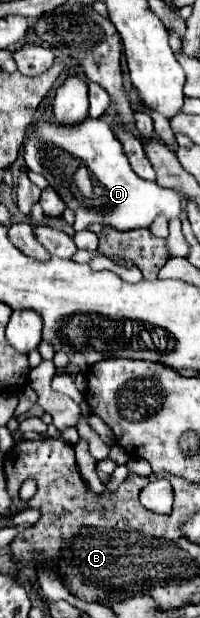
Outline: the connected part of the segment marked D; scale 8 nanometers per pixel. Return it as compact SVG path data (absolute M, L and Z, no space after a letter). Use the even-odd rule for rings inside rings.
M41 118L35 124L35 134L25 142L25 162L31 172L43 174L65 206L73 210L75 230L85 230L91 224L115 230L149 228L157 216L165 216L167 220L181 216L181 196L171 188L161 188L157 182L139 178L133 172L121 142L103 120L87 118L81 126L65 130L53 126L51 120ZM79 168L87 168L91 186L79 188L75 184L75 172Z

